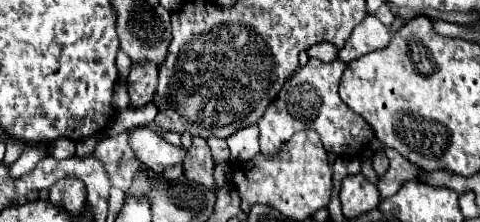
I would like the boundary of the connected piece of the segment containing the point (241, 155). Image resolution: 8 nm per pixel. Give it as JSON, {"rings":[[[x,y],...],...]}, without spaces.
{"rings":[[[250,125],[248,129],[240,129],[238,133],[230,135],[226,141],[228,141],[228,147],[232,151],[232,161],[234,163],[248,161],[260,151],[258,125]]]}

